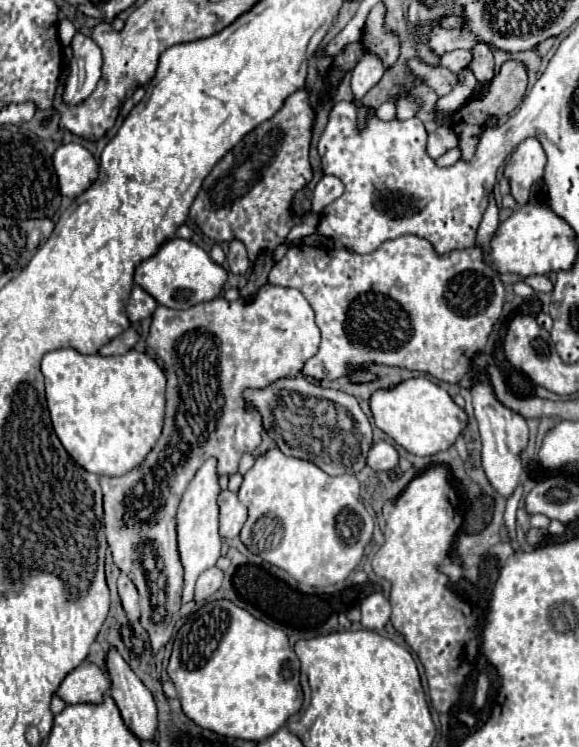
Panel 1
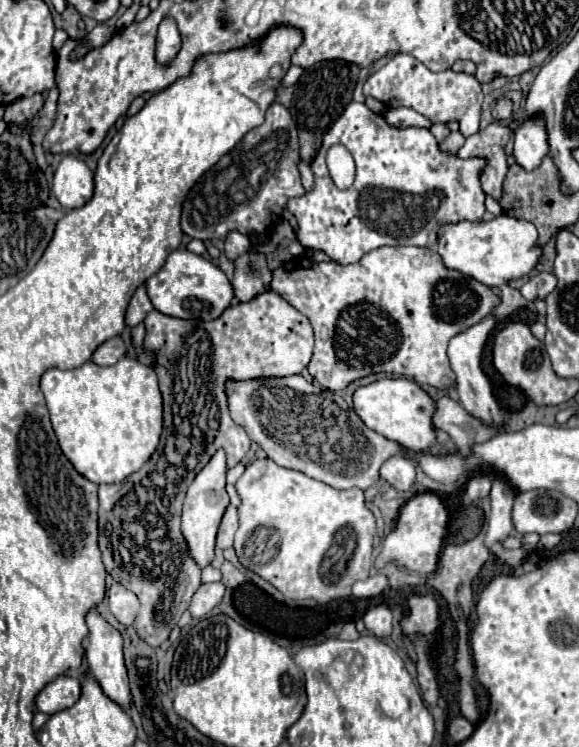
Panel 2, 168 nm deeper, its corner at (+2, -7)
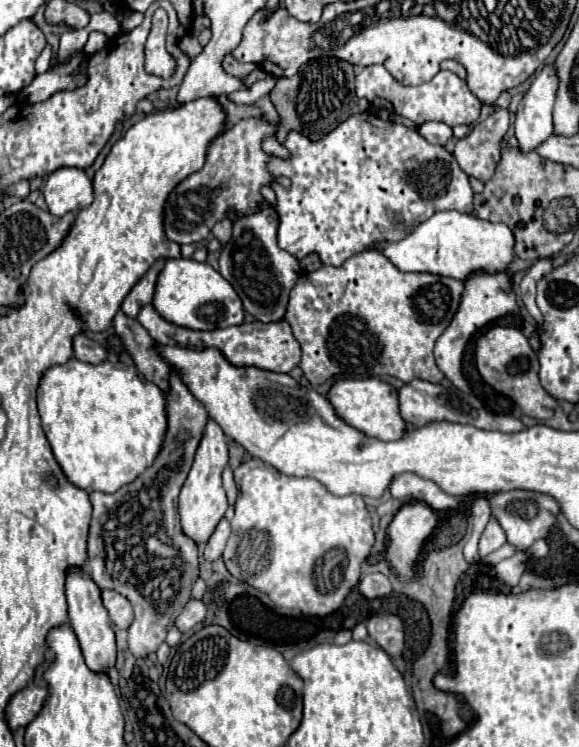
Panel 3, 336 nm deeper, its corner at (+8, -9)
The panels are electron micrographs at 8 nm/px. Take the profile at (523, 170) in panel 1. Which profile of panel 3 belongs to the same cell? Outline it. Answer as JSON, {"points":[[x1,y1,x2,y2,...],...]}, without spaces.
{"points":[[544,65,516,111,516,139,522,151,536,149,554,133,552,107,558,91,558,71,554,65]]}

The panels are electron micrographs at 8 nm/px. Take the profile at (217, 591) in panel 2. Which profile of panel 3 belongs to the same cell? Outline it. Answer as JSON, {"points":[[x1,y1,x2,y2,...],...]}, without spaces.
{"points":[[190,599,190,601,186,603,186,607,182,609,182,613,178,615,178,619,176,619,174,625,176,625,182,633,186,633,186,631,192,629,194,625,198,625,198,623,204,619,204,615,206,615,204,603,202,603,202,601,196,601,196,599]]}

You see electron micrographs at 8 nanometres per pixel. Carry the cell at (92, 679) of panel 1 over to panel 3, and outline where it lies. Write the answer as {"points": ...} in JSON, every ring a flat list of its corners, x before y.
{"points":[[28,685,22,691,18,691,16,695,10,697,10,703,6,705,6,723,12,731,26,727,36,713,42,709,44,701,46,701,48,689,46,687,36,687,36,685]]}

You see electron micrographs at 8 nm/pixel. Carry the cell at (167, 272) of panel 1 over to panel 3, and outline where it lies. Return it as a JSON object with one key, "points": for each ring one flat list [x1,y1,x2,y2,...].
{"points":[[184,257,166,261,156,283,154,307,166,321,196,331,214,331,244,323,244,305,234,287,212,265]]}

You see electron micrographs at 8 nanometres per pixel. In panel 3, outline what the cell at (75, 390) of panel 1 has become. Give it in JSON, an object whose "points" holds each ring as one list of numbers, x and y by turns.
{"points":[[72,357,64,365,50,367,40,381,38,411,42,417,46,439,60,469,72,485,84,489,86,493,114,493,122,485,132,483,138,475,142,475,142,471,146,471,154,463,162,449,162,439,166,435,164,393,154,383,138,377,134,369,110,361,90,365]]}

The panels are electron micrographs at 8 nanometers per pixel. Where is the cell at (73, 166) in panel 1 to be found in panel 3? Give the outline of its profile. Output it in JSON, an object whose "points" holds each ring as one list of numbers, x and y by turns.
{"points":[[62,167,46,179,44,201,48,211,56,217,68,211,80,211,94,201,92,181,82,169]]}

